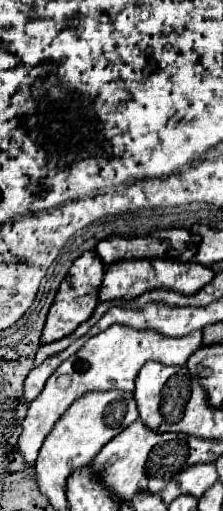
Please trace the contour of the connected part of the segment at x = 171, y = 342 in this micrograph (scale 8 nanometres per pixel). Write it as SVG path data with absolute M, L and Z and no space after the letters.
M110 325L106 331L90 337L74 357L68 357L46 381L42 393L30 403L22 421L22 435L18 439L18 451L26 465L34 465L42 441L52 431L56 421L68 411L68 407L90 391L134 391L134 379L146 361L158 361L164 365L184 365L188 357L200 349L202 331L194 331L186 337L164 337L154 331L136 331L124 325Z

